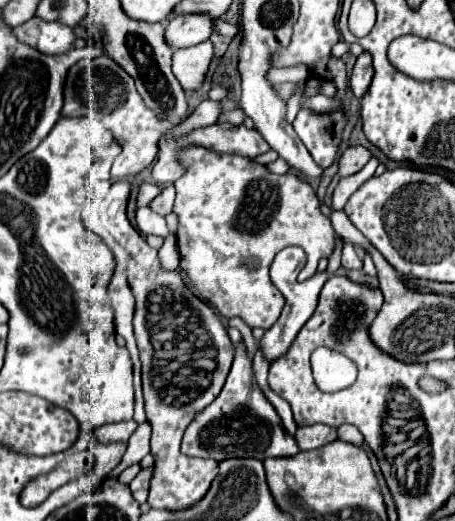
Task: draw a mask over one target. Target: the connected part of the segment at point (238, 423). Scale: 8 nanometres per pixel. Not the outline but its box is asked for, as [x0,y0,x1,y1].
[182,344,298,462]

